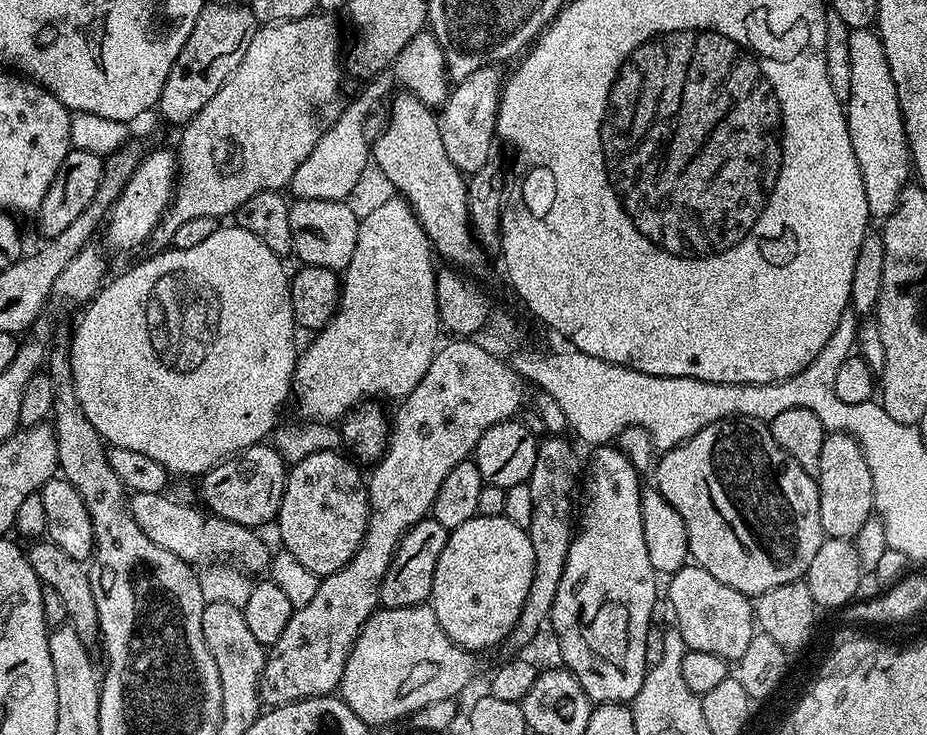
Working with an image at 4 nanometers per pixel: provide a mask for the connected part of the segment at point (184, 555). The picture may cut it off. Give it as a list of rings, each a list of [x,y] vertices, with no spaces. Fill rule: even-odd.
[[[164,492],[131,493],[130,507],[134,522],[138,522],[146,538],[162,546],[162,550],[170,550],[178,554],[178,558],[182,558],[187,564],[204,566],[209,562],[235,562],[249,574],[260,572],[263,568],[265,571],[269,567],[270,551],[268,552],[267,546],[264,545],[259,531],[246,526],[238,526],[234,522],[223,520],[221,516],[205,515],[199,507],[196,509],[188,504],[179,504],[178,501],[171,500]]]

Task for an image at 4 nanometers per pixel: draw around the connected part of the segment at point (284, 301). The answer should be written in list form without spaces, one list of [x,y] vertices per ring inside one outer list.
[[[239,226],[231,227],[217,227],[216,232],[210,234],[210,238],[205,238],[203,242],[198,242],[198,246],[169,247],[167,250],[157,251],[160,252],[157,256],[134,265],[129,272],[116,277],[113,275],[83,309],[84,317],[77,322],[76,333],[72,336],[68,358],[73,370],[74,390],[82,406],[82,414],[90,418],[90,426],[98,430],[105,445],[138,450],[138,454],[146,454],[146,458],[154,458],[154,462],[162,462],[162,466],[170,474],[203,477],[205,472],[235,456],[237,452],[267,441],[281,419],[279,416],[284,403],[287,400],[289,403],[290,400],[292,375],[296,373],[298,359],[298,347],[296,348],[298,328],[292,318],[290,276],[287,271],[284,273],[285,261],[274,255],[270,246],[266,246],[266,242],[250,234],[250,230]]]

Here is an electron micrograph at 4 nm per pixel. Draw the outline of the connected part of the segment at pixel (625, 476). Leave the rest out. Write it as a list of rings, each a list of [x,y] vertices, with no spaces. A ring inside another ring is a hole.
[[[600,446],[595,449],[592,461],[586,464],[586,480],[588,476],[588,493],[584,496],[584,517],[579,517],[578,531],[572,537],[570,554],[566,558],[566,570],[562,570],[562,582],[558,582],[558,595],[554,597],[554,606],[550,617],[550,629],[556,635],[556,644],[560,647],[560,656],[563,667],[578,678],[582,690],[588,695],[589,700],[596,704],[623,704],[631,702],[640,691],[643,678],[647,674],[650,665],[646,662],[646,634],[652,624],[652,611],[658,595],[656,580],[658,573],[650,564],[650,557],[646,550],[646,539],[643,538],[643,518],[640,497],[642,483],[641,473],[631,464],[630,458],[617,446]]]

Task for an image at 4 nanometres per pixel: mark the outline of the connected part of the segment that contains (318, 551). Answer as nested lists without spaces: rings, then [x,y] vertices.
[[[339,451],[315,452],[310,458],[288,468],[282,506],[278,517],[283,551],[294,554],[306,570],[326,577],[336,572],[352,555],[368,525],[368,485],[360,473]]]

